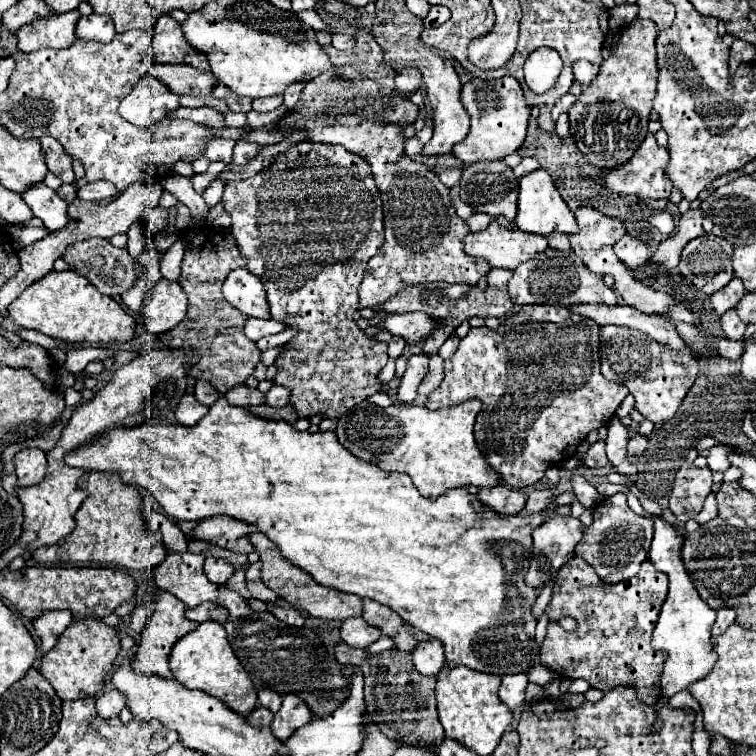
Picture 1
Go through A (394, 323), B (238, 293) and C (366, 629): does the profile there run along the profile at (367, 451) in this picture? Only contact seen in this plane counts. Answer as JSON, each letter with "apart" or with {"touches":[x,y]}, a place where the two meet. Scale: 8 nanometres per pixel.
{"A":"apart","B":"apart","C":"apart"}

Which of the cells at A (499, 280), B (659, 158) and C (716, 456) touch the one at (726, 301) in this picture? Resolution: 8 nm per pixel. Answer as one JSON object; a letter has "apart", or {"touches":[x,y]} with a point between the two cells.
{"A":"apart","B":"apart","C":"apart"}

